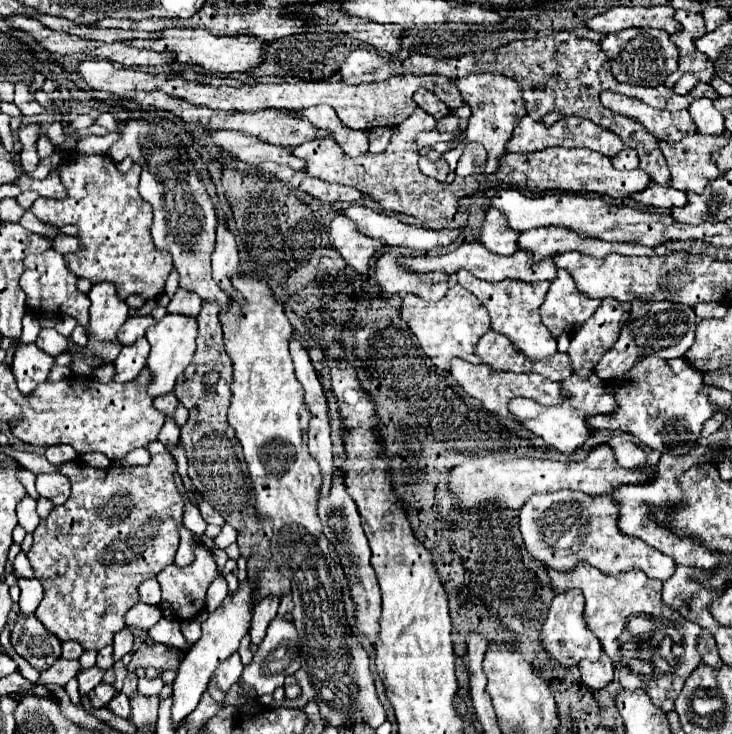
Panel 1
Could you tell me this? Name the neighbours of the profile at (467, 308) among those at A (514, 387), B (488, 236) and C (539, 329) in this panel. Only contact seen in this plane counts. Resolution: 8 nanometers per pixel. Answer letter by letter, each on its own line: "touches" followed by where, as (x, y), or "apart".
A: touches (464, 360)
B: apart
C: touches (479, 301)

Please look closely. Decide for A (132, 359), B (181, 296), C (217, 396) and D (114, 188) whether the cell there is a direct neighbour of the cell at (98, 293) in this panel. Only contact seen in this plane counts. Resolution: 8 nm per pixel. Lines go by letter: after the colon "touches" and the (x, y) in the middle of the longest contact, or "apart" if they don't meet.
A: touches (118, 355)
B: apart
C: apart
D: touches (114, 288)

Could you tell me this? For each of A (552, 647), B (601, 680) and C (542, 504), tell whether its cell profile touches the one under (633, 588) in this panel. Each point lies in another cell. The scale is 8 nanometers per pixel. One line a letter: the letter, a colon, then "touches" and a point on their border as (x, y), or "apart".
A: touches (584, 615)
B: touches (608, 656)
C: touches (589, 565)

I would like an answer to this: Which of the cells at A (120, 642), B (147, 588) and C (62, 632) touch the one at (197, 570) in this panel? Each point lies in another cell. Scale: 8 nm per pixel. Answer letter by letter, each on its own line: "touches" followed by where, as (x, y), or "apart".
A: apart
B: touches (160, 587)
C: touches (163, 569)

